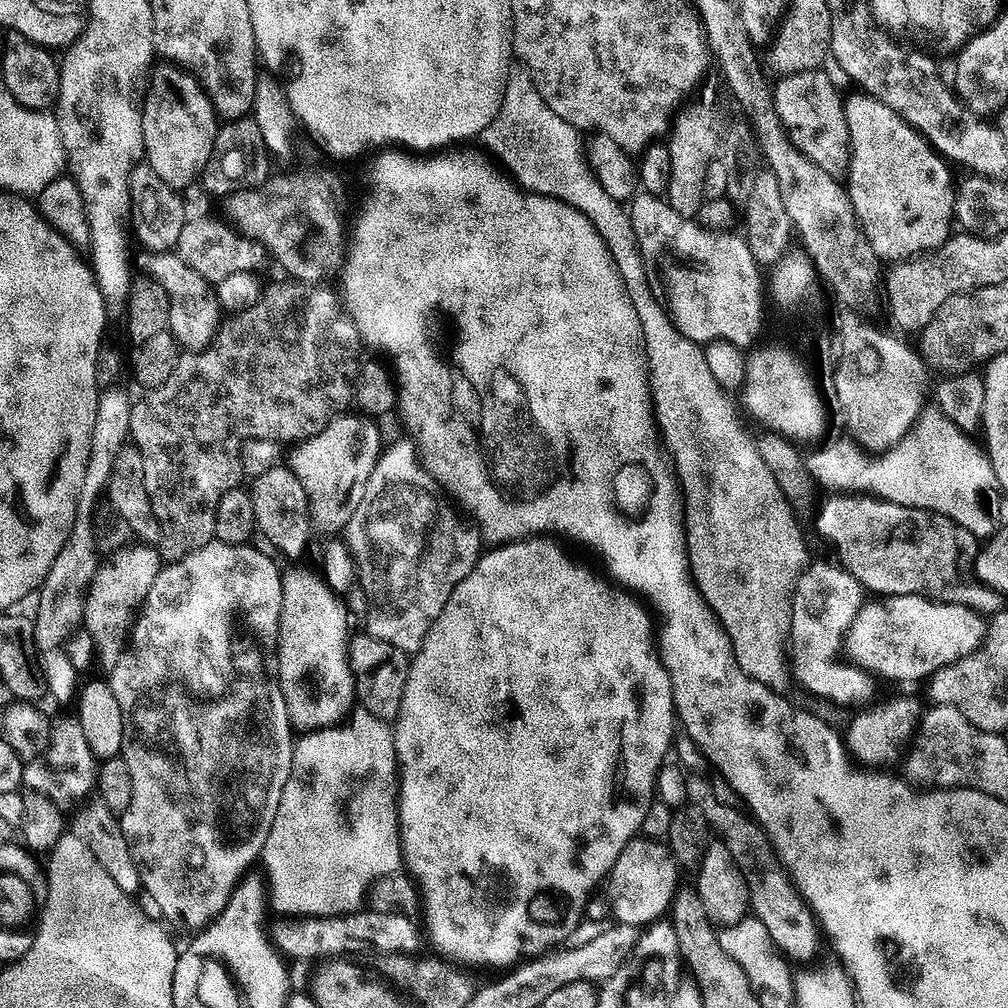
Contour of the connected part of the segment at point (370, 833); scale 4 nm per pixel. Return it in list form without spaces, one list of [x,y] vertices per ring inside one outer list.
[[[356,706],[347,713],[346,719],[343,722],[334,724],[331,728],[313,728],[305,731],[301,736],[304,737],[302,737],[301,740],[299,737],[299,739],[293,743],[290,778],[286,778],[286,786],[282,786],[282,796],[278,802],[278,808],[274,814],[274,820],[270,822],[270,834],[266,834],[266,842],[264,843],[264,850],[262,853],[262,862],[264,860],[265,868],[263,868],[263,871],[266,873],[266,883],[270,893],[270,908],[271,911],[280,918],[321,918],[323,916],[345,916],[351,912],[359,912],[365,907],[368,891],[371,890],[372,885],[375,884],[376,880],[382,878],[386,874],[394,874],[395,872],[401,871],[402,868],[402,857],[400,855],[400,810],[398,807],[398,801],[400,798],[400,777],[396,767],[396,751],[394,750],[392,728],[390,727],[389,721],[374,718],[374,714],[370,714],[365,708]]]

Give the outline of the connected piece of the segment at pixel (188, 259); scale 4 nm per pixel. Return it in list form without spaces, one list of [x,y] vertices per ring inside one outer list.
[[[200,216],[197,220],[185,219],[182,234],[178,234],[174,249],[176,255],[184,259],[190,270],[198,270],[198,274],[202,274],[202,278],[209,282],[225,280],[231,275],[255,273],[255,268],[266,260],[263,245],[257,240],[251,240],[249,236],[244,236],[223,219],[220,220],[215,220],[212,216]]]

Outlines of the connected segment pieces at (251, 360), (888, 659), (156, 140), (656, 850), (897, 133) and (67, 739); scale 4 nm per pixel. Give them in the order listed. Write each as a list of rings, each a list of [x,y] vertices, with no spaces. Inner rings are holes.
[[[291,278],[283,279],[284,280],[278,281],[277,284],[270,285],[269,288],[267,285],[267,287],[261,291],[260,297],[258,297],[257,300],[250,306],[246,306],[246,310],[229,315],[227,319],[221,323],[220,327],[216,329],[214,338],[204,348],[198,349],[197,352],[185,351],[182,355],[180,355],[178,362],[174,366],[174,370],[170,370],[170,378],[166,378],[166,382],[162,382],[162,386],[147,389],[147,391],[143,393],[144,397],[142,397],[140,401],[137,399],[132,405],[132,409],[130,410],[130,430],[128,431],[128,435],[130,437],[131,447],[136,448],[138,450],[138,454],[142,456],[142,482],[146,486],[146,498],[150,498],[150,510],[154,510],[154,518],[158,518],[158,530],[160,531],[158,551],[161,561],[171,562],[174,560],[184,560],[186,558],[186,554],[190,554],[194,550],[198,550],[202,546],[206,546],[212,539],[214,539],[212,535],[212,531],[214,530],[214,514],[218,510],[218,502],[222,498],[222,494],[226,494],[230,490],[241,487],[242,481],[245,479],[244,467],[240,461],[240,454],[244,445],[247,444],[249,440],[270,440],[281,446],[295,446],[299,444],[300,441],[309,440],[309,438],[311,438],[314,434],[318,434],[318,430],[322,430],[326,427],[327,424],[332,421],[333,416],[343,413],[345,409],[347,409],[344,407],[346,407],[347,404],[351,405],[353,403],[354,381],[360,372],[360,365],[362,363],[362,355],[360,356],[362,341],[360,339],[360,335],[358,334],[358,330],[354,326],[354,322],[350,317],[348,317],[348,311],[344,309],[341,297],[337,295],[337,293],[335,296],[330,289],[324,288],[328,286],[321,286],[319,283],[305,284],[299,280],[293,280]]]
[[[906,594],[905,596],[889,596],[883,602],[876,602],[880,604],[872,604],[872,602],[865,603],[857,614],[852,627],[849,629],[846,637],[846,650],[852,654],[851,661],[863,668],[870,674],[875,674],[877,677],[886,676],[892,680],[921,680],[927,681],[938,670],[942,670],[942,666],[950,666],[954,662],[958,662],[958,658],[962,658],[966,654],[970,654],[974,649],[979,648],[986,639],[986,620],[981,613],[975,612],[972,608],[967,608],[961,604],[948,604],[945,600],[929,600],[926,596],[915,596],[914,594]]]
[[[160,62],[147,73],[148,89],[143,89],[140,104],[140,122],[144,139],[143,159],[166,182],[166,186],[185,190],[195,185],[210,162],[210,150],[214,150],[214,138],[218,117],[208,95],[196,77],[171,63]]]
[[[647,838],[632,840],[622,854],[618,854],[606,877],[608,904],[612,907],[611,919],[617,924],[633,926],[647,926],[653,920],[661,919],[672,907],[681,883],[680,875],[681,869],[667,843]]]
[[[859,90],[843,101],[844,118],[848,127],[848,167],[846,169],[846,195],[852,204],[856,221],[864,232],[866,242],[881,261],[895,262],[919,256],[945,244],[954,228],[954,179],[948,174],[946,161],[915,129],[890,106],[878,98]]]
[[[75,718],[69,720],[53,727],[52,741],[44,752],[42,762],[29,763],[24,769],[27,791],[44,796],[64,814],[68,814],[79,800],[87,801],[93,795],[98,775],[98,761],[92,755],[90,746],[86,746],[86,737],[82,734],[80,721]]]

